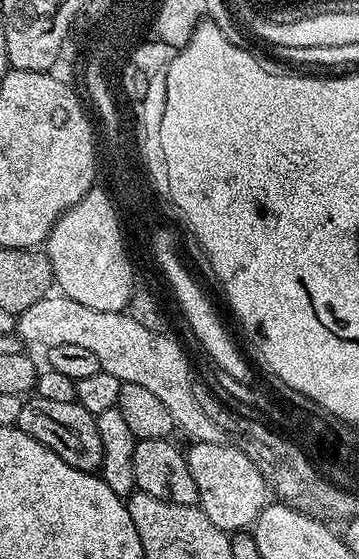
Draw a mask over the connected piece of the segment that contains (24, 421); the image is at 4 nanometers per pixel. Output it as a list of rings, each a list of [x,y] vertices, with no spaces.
[[[41,395],[25,398],[22,417],[18,417],[16,426],[58,453],[58,457],[62,457],[62,461],[74,469],[96,473],[104,466],[104,446],[96,416],[91,415],[80,403],[46,401],[46,397]]]

